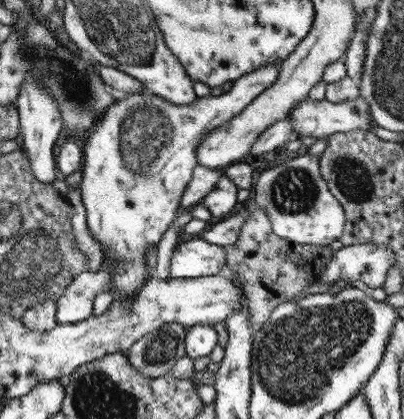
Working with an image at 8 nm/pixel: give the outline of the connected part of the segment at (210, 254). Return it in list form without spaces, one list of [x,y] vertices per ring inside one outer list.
[[[200,239],[178,244],[171,257],[169,278],[215,276],[225,272],[226,249]]]

